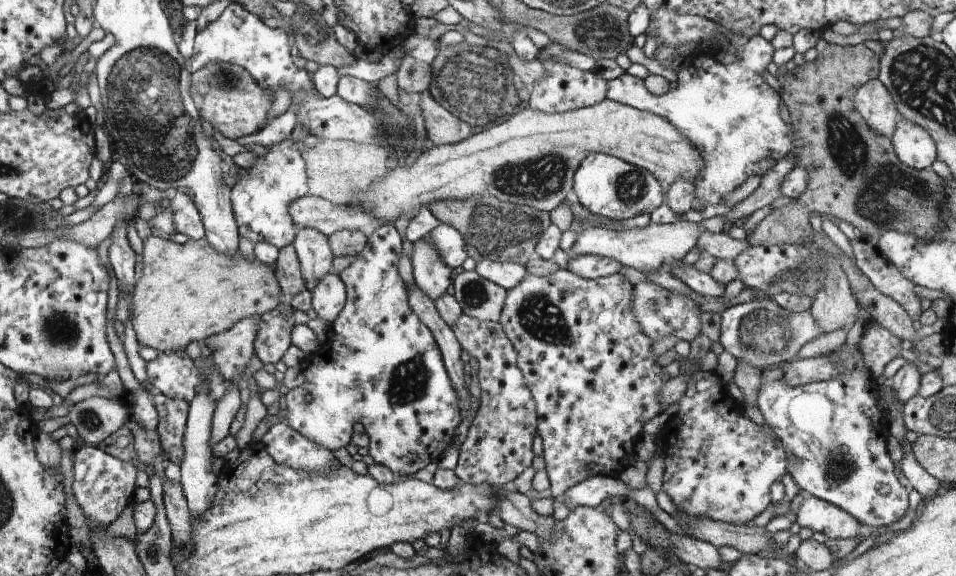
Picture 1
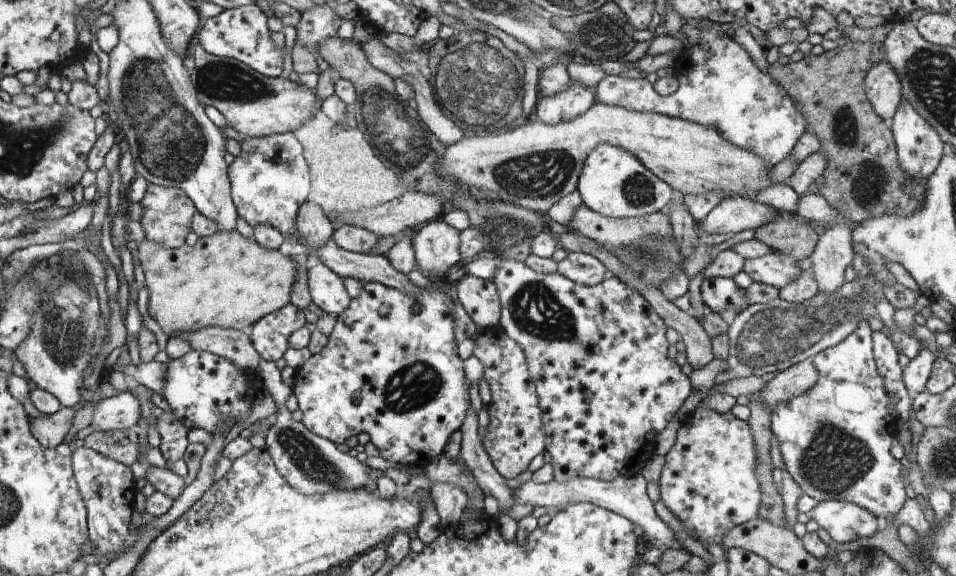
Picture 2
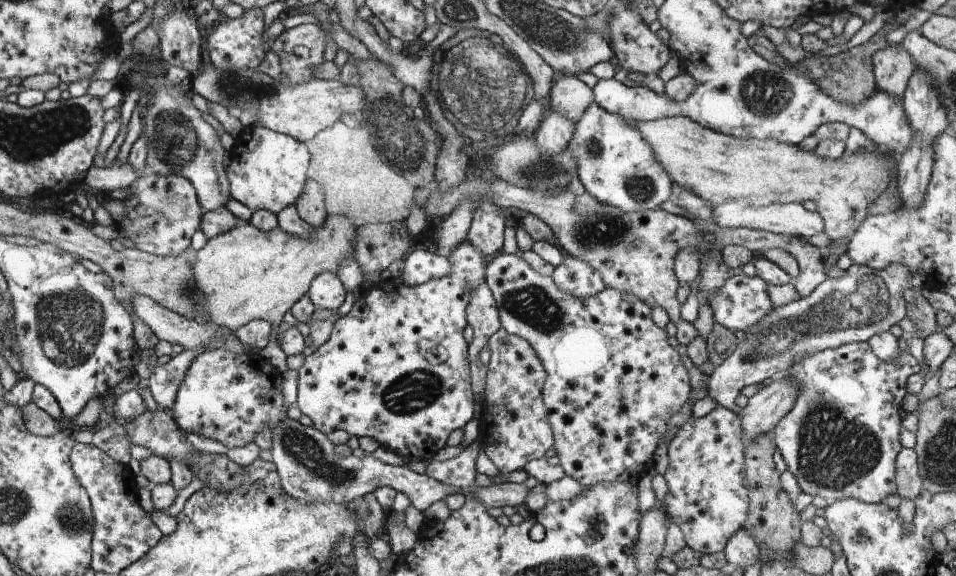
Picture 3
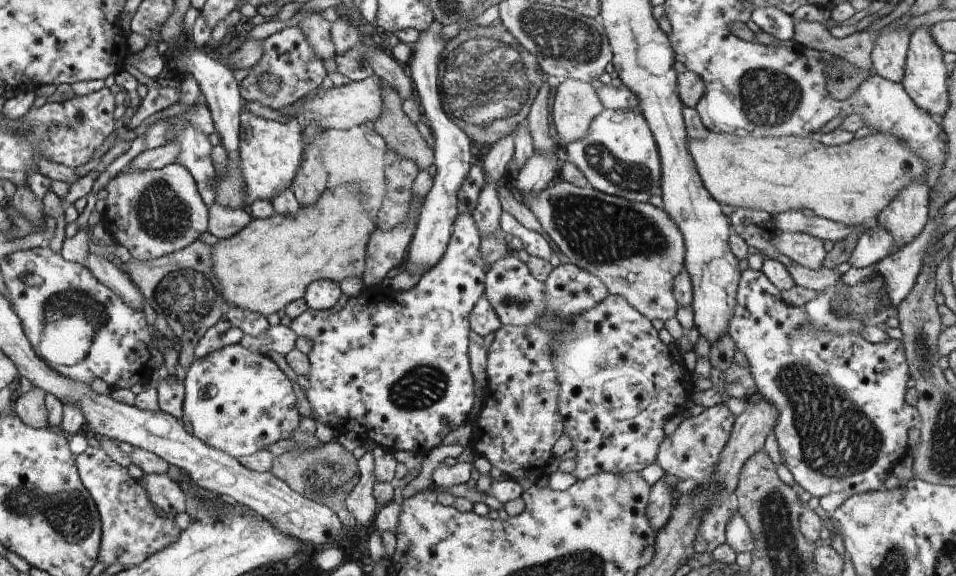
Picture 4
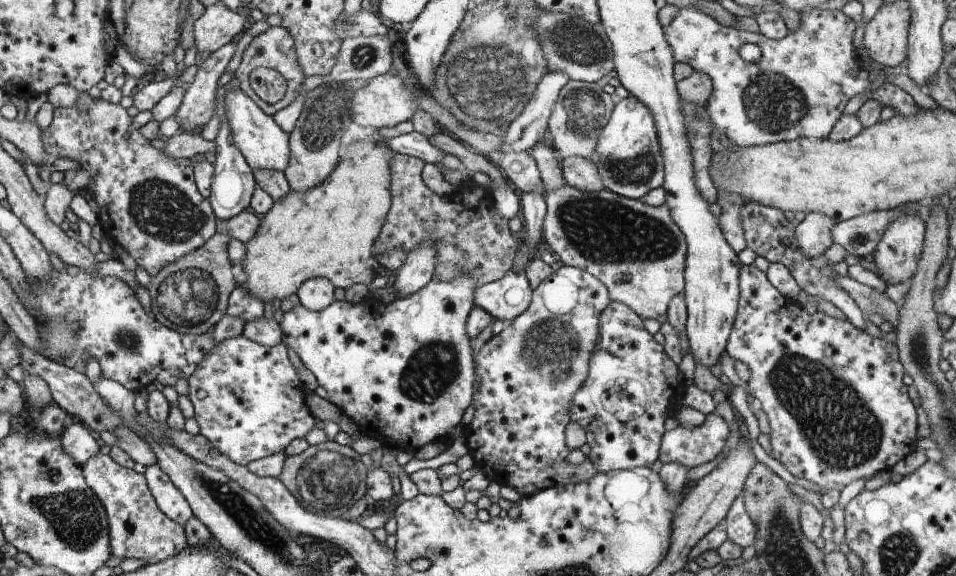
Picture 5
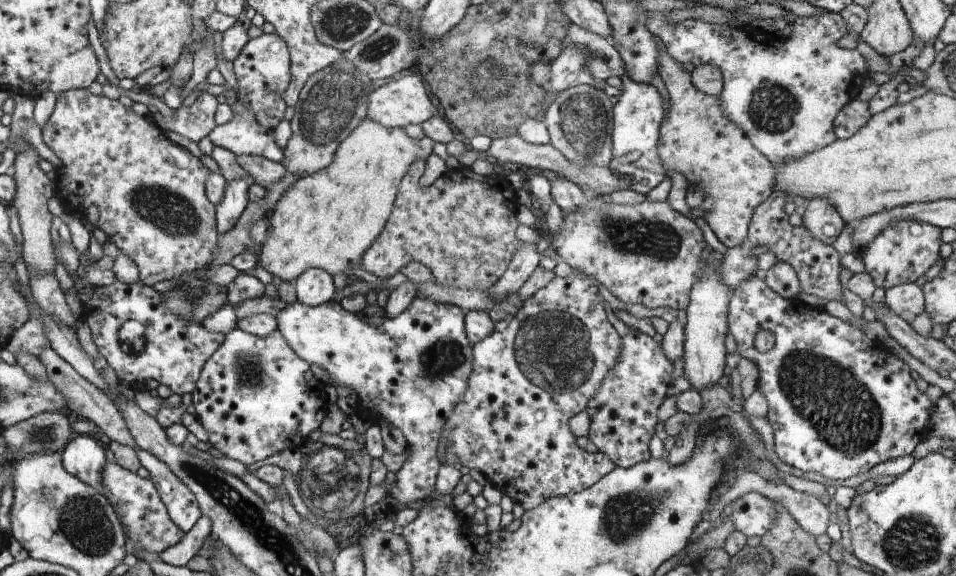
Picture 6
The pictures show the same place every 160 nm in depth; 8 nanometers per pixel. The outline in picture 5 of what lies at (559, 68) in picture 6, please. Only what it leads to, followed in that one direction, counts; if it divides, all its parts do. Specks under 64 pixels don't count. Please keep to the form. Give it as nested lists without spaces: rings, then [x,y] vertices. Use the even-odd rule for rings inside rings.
[[[548,70],[541,79],[526,108],[508,126],[502,138],[500,152],[508,154],[530,151],[536,142],[543,140],[552,110],[570,78],[564,72]]]

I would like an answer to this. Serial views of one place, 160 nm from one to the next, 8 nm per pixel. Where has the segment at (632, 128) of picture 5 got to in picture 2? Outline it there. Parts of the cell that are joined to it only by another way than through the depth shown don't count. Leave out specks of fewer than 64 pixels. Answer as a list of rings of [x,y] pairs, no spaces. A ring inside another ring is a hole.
[[[598,144],[588,154],[581,168],[577,192],[587,208],[614,219],[648,216],[672,204],[672,188],[643,166],[634,154],[612,144]]]

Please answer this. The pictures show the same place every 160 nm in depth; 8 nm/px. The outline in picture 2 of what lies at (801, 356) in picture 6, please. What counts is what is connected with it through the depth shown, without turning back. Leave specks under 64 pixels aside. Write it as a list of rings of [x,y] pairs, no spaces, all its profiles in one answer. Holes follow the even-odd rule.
[[[706,277],[701,287],[702,301],[708,312],[722,314],[733,311],[735,314],[749,307],[746,292],[740,286],[736,286],[733,278]],[[860,322],[846,340],[818,352],[812,358],[820,375],[817,384],[802,396],[771,410],[770,426],[782,451],[786,471],[804,494],[816,501],[852,502],[877,519],[887,519],[900,512],[907,500],[906,464],[891,454],[897,442],[896,416],[884,388],[884,378],[875,366],[871,335],[868,322]]]

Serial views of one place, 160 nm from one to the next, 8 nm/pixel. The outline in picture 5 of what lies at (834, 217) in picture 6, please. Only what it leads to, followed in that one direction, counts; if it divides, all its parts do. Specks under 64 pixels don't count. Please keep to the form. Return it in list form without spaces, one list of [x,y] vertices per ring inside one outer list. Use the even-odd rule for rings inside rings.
[[[820,212],[806,213],[806,218],[796,224],[795,243],[809,258],[824,255],[833,245],[835,221]]]

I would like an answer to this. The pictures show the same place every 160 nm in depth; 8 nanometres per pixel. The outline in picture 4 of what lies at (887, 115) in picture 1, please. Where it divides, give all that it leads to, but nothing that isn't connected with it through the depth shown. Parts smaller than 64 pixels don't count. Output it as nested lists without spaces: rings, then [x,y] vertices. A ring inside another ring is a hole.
[[[904,29],[888,30],[878,36],[870,60],[876,75],[902,83],[908,54],[910,32]]]

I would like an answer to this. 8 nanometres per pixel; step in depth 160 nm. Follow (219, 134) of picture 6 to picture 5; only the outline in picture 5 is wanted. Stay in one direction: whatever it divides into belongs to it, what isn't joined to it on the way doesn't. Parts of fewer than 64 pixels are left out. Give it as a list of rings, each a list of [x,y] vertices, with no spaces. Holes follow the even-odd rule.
[[[226,90],[226,118],[230,124],[230,136],[239,152],[252,170],[270,170],[284,172],[290,162],[290,134],[286,134],[272,116],[267,116],[254,102],[242,92]]]

